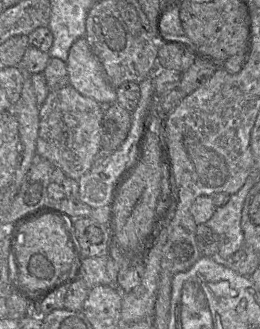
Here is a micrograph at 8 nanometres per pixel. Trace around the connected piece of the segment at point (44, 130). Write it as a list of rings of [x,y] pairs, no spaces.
[[[70,84],[49,91],[45,101],[39,107],[37,156],[57,164],[66,177],[78,180],[91,169],[93,158],[101,148],[102,117],[101,104],[80,94]]]

